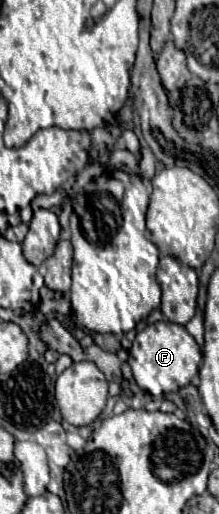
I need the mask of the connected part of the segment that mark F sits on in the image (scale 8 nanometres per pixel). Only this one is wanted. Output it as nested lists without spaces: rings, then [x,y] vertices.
[[[163,319],[147,325],[143,331],[137,333],[129,349],[127,361],[131,365],[133,379],[139,385],[139,389],[151,393],[153,397],[161,397],[169,391],[179,391],[197,375],[201,363],[201,349],[183,325],[169,323]]]

